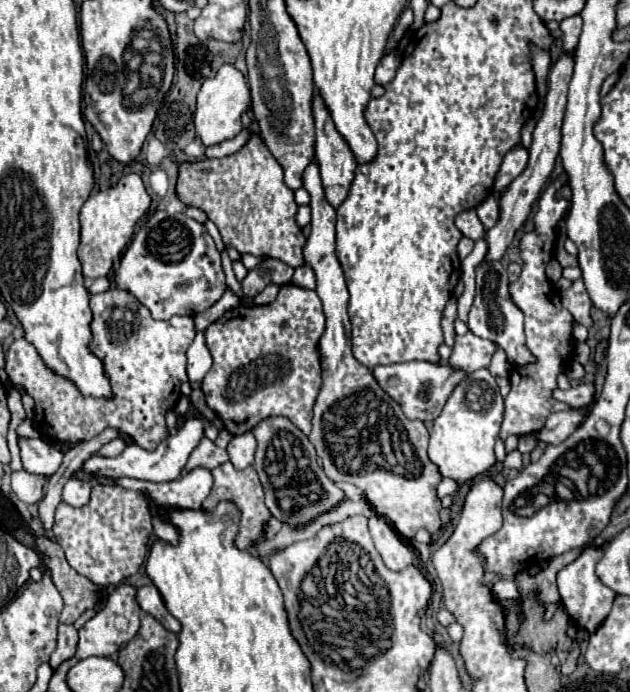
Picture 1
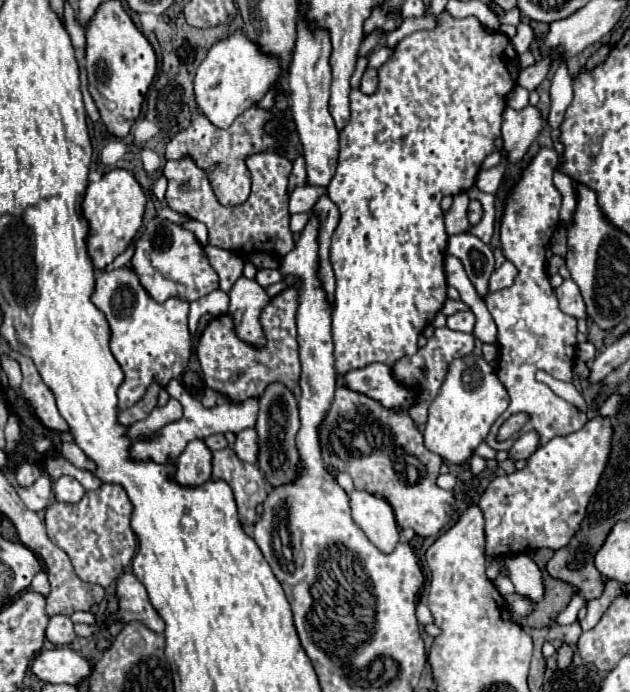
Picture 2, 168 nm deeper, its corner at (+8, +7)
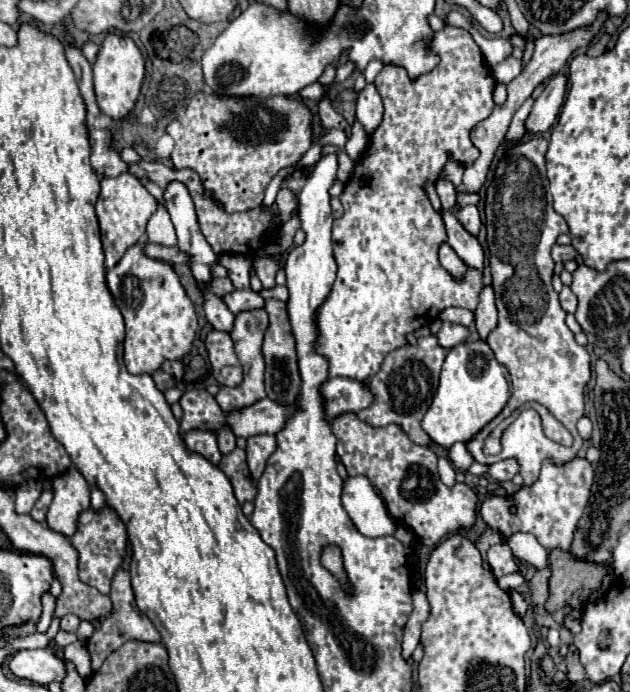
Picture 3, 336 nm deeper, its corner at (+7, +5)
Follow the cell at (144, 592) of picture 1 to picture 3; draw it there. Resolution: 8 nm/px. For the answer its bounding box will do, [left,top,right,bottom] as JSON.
[88,569,160,673]

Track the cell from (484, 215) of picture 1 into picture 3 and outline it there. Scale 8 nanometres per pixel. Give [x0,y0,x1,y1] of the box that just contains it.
[456,205,480,235]

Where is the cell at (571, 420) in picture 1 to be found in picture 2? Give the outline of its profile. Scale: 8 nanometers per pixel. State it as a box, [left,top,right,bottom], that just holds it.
[509,431,539,461]

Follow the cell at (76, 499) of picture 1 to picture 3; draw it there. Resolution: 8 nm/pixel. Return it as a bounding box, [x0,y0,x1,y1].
[46,469,90,537]

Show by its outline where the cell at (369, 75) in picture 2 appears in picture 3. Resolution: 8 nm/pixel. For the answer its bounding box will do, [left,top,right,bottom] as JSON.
[356,85,382,137]

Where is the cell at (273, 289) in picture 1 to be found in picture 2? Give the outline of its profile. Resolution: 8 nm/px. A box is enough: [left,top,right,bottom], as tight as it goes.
[255,269,281,289]

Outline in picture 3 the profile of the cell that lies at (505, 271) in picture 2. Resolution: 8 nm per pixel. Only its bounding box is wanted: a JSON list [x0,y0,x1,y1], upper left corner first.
[474,285,498,339]

